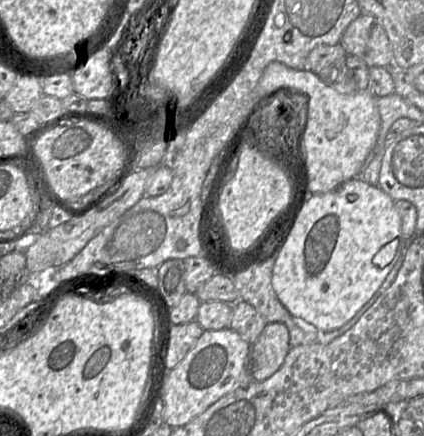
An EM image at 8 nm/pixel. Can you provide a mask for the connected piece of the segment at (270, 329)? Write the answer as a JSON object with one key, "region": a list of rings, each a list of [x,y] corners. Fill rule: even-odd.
{"region":[[[267,323],[250,351],[250,373],[254,381],[263,381],[279,370],[290,351],[290,337],[282,323]]]}

